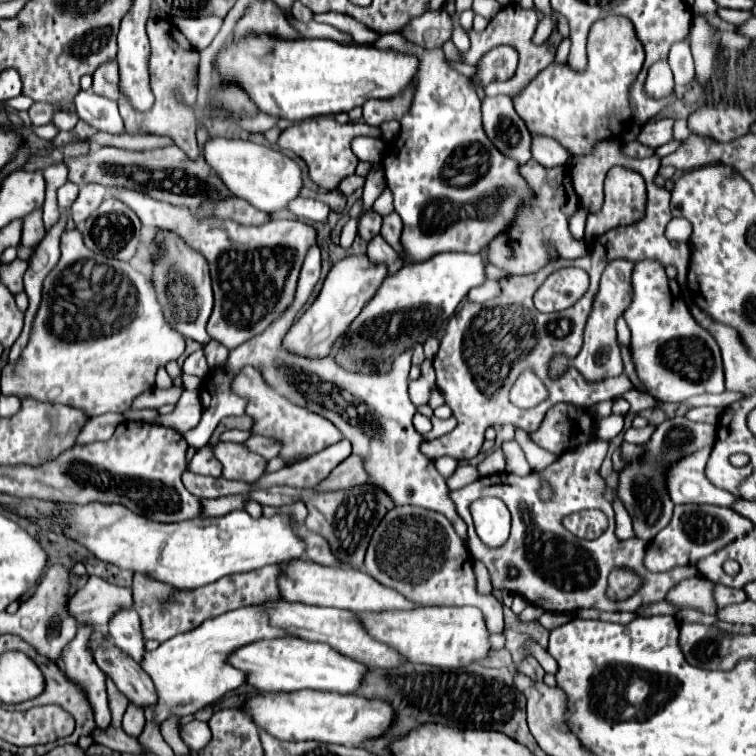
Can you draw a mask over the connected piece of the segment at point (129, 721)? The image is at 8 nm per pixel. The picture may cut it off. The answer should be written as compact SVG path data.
M130 704L128 710L126 710L126 714L124 714L122 728L130 736L138 736L142 732L142 728L144 728L144 712L140 708L136 708L136 706Z

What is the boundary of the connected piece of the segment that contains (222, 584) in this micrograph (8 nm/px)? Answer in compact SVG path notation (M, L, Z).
M266 566L256 572L226 576L214 584L196 588L196 590L178 590L170 584L156 582L156 578L148 578L146 574L134 574L134 610L142 620L142 634L146 640L166 642L176 634L190 632L200 626L204 620L220 616L228 610L236 610L250 604L266 604L272 600L282 600L278 590L278 578L284 574L280 566Z

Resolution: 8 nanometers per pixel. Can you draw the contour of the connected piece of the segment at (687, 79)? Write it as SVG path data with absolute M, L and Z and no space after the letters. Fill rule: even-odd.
M676 42L670 48L670 68L674 72L674 82L678 86L686 86L694 80L695 64L688 42Z

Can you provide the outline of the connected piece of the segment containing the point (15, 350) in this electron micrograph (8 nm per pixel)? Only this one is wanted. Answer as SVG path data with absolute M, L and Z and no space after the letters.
M64 212L60 216L60 220L46 232L44 240L34 248L32 258L28 262L28 270L24 274L24 290L28 294L30 306L24 314L24 330L20 334L20 338L14 342L12 350L10 350L10 358L8 362L18 362L22 350L26 348L26 342L30 340L30 326L34 320L34 314L38 310L38 304L42 300L42 282L46 280L46 274L50 274L50 270L54 270L54 266L58 264L60 258L60 236L66 230L66 222L68 222L68 214Z

